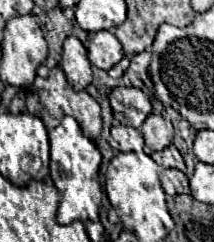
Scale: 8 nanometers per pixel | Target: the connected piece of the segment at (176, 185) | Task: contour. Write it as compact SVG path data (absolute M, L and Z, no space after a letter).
M164 170L160 176L162 188L167 196L176 196L178 194L190 194L188 178L180 170Z

